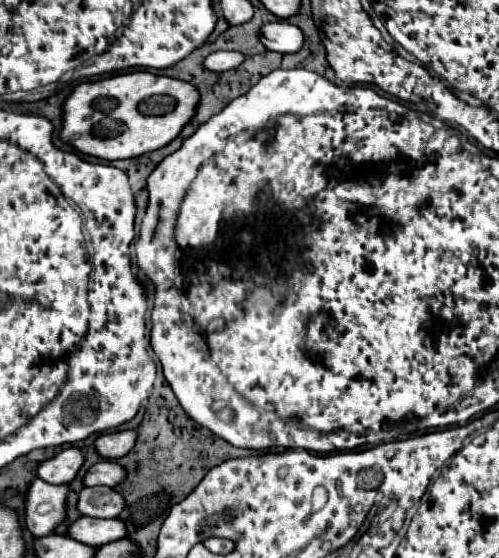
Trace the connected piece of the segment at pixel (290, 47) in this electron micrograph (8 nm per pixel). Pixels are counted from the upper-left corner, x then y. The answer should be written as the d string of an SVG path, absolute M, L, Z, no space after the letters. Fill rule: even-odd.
M276 21L262 25L260 41L268 51L296 53L304 43L304 35L296 25L290 25L286 21Z

